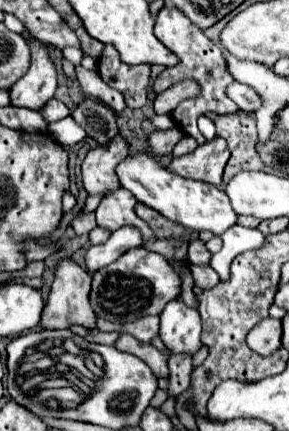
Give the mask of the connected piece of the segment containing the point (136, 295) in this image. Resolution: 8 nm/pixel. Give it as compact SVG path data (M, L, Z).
M132 248L122 254L114 264L104 270L98 270L92 276L90 302L96 316L110 322L132 322L142 316L160 314L162 308L180 296L180 276L172 270L170 262L144 248Z

